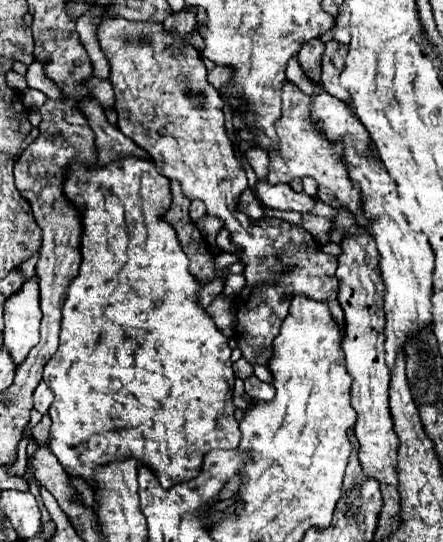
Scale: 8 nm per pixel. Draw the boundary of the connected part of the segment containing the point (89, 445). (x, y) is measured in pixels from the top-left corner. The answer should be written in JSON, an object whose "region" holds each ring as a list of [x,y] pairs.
{"region":[[[117,158],[109,166],[97,166],[97,168],[85,168],[81,164],[73,164],[73,170],[65,180],[65,196],[83,208],[83,236],[81,236],[81,268],[79,276],[71,282],[67,300],[63,304],[63,320],[61,320],[61,336],[59,336],[59,348],[53,354],[53,358],[45,364],[43,370],[43,380],[45,384],[53,390],[55,400],[49,408],[51,416],[51,442],[49,448],[51,452],[59,458],[61,466],[69,476],[83,478],[91,488],[95,488],[95,470],[117,462],[117,460],[127,460],[127,458],[137,458],[139,464],[147,466],[161,482],[165,490],[173,488],[175,484],[189,482],[201,472],[201,464],[207,452],[213,448],[237,448],[241,440],[239,432],[239,422],[235,420],[235,404],[233,404],[233,382],[235,382],[235,372],[233,372],[233,362],[231,362],[231,348],[227,344],[227,338],[217,330],[215,322],[209,318],[209,314],[197,306],[197,290],[201,284],[189,274],[189,258],[185,256],[175,230],[161,218],[163,212],[169,208],[171,192],[169,192],[169,180],[161,176],[151,160],[141,160],[141,158]]]}

